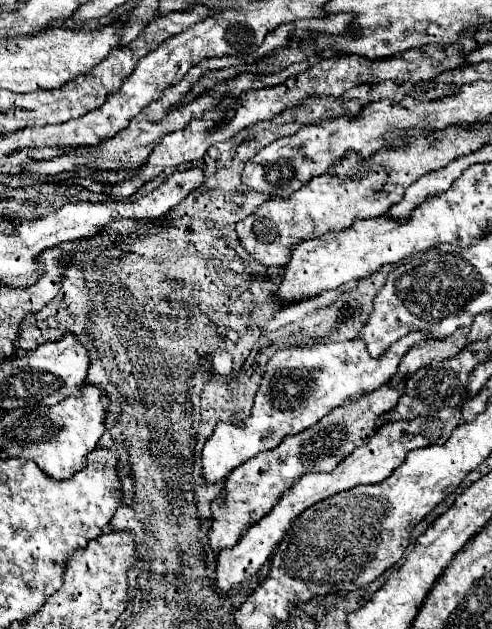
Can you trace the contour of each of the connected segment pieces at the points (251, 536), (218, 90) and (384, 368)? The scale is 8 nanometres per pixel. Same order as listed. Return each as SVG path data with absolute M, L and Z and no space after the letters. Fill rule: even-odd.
M455 408L455 410L439 410L431 416L431 420L427 416L419 416L419 418L409 420L409 422L385 424L383 430L377 430L375 436L369 438L369 442L365 442L363 446L357 446L343 462L339 462L339 466L335 470L305 474L299 482L295 482L295 486L291 486L291 490L287 490L279 498L279 502L273 506L273 510L261 522L257 522L255 526L251 526L251 530L247 530L247 534L243 534L243 538L239 540L239 546L233 546L231 550L219 552L217 568L215 568L217 590L221 594L227 594L229 590L243 584L245 580L251 580L261 570L261 566L267 562L269 554L283 540L285 532L289 530L289 526L297 520L297 516L303 510L311 508L313 504L321 502L323 498L329 498L333 494L343 492L343 490L349 490L349 488L355 488L361 484L383 482L385 478L391 476L391 472L395 468L399 468L399 462L403 462L407 452L411 452L415 448L447 442L447 438L451 436L451 432L455 430L455 426L459 422L461 422L461 414L459 414L459 408Z
M323 52L307 62L299 62L299 64L291 64L289 68L281 70L279 74L249 74L249 72L243 72L243 74L237 74L235 78L231 80L225 80L225 82L219 82L215 84L211 90L203 92L203 96L195 98L193 102L189 104L183 104L179 108L173 108L175 102L181 100L183 94L187 94L191 90L191 86L203 76L207 74L209 70L217 70L217 68L225 68L225 66L235 66L233 64L233 58L207 58L207 62L199 62L199 66L193 66L185 76L183 80L173 86L171 90L165 90L163 98L155 104L149 106L149 110L141 112L139 116L135 116L127 128L123 128L121 132L117 132L113 138L109 140L103 140L99 146L89 146L89 148L77 148L77 150L71 150L71 152L63 152L61 156L55 156L51 160L35 160L35 162L27 162L23 164L23 174L59 174L59 172L71 172L71 170L77 170L77 168L91 168L91 170L125 170L125 168L139 168L145 158L149 156L149 152L153 150L153 146L163 138L163 134L169 134L169 132L175 132L175 130L181 130L183 126L187 126L193 118L203 118L203 114L207 110L215 110L219 106L219 102L225 98L225 96L239 96L241 92L245 90L253 90L253 88L267 88L267 86L277 86L279 82L285 82L289 76L295 76L299 74L301 70L307 70L307 66L311 66L311 62L317 62L319 58L329 58L329 56L335 56L335 52ZM167 112L167 114L165 114ZM153 114L165 114L165 116L153 116Z
M413 332L391 344L387 354L381 358L371 358L367 348L359 340L347 340L323 346L303 346L287 348L277 352L263 374L259 392L251 414L241 422L217 422L213 434L203 446L203 482L221 482L235 466L243 464L255 454L275 448L285 436L299 434L309 426L317 424L333 408L341 406L345 400L357 400L367 392L381 388L397 370L403 354L429 338L425 332Z

